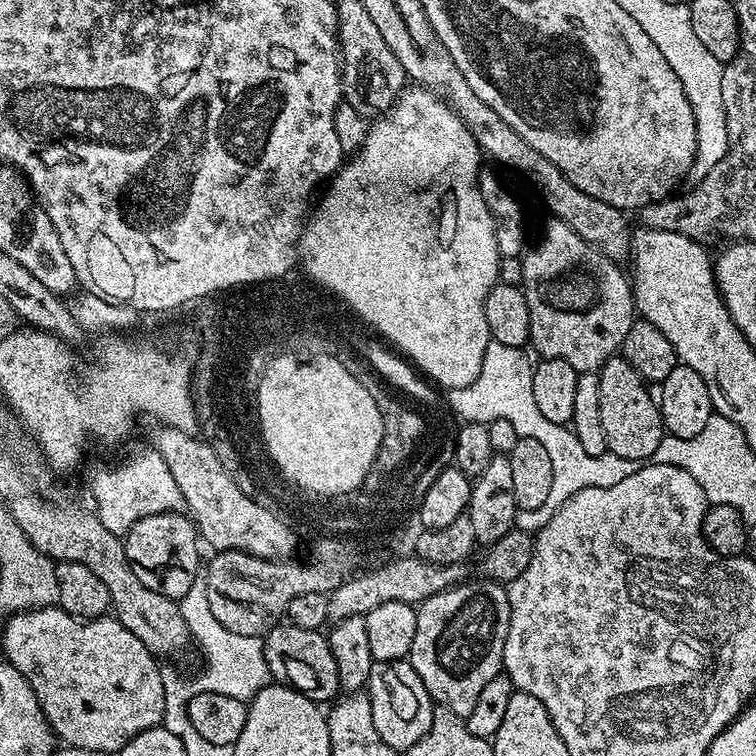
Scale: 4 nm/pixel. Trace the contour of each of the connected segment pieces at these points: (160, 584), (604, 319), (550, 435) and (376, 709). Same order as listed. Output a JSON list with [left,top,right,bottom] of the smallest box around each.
[[123,511,202,602],[522,218,634,374],[527,421,640,530],[366,659,434,753]]

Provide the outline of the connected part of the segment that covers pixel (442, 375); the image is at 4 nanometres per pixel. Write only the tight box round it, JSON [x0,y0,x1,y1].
[298,86,502,390]

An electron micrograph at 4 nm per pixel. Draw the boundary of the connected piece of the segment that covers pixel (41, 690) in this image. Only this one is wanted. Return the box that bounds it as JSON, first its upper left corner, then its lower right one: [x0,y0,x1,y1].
[2,606,164,754]

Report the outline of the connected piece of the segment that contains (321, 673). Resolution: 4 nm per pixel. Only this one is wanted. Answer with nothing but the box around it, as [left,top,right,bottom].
[262,622,341,702]

